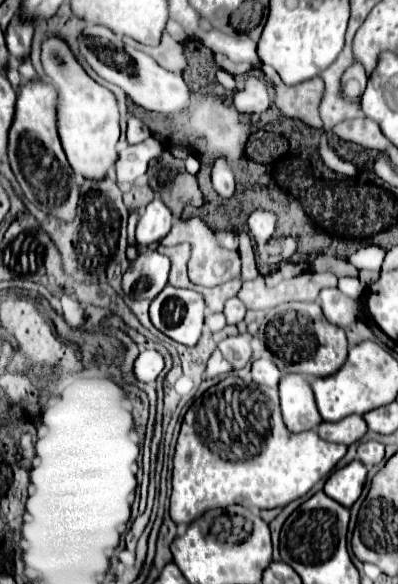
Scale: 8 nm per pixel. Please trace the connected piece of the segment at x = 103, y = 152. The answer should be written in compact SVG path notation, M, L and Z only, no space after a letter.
M47 38L41 48L41 62L45 74L59 90L57 124L63 150L71 168L83 178L103 180L111 166L117 162L119 140L119 110L111 90L97 84L71 54L69 46L61 38Z

